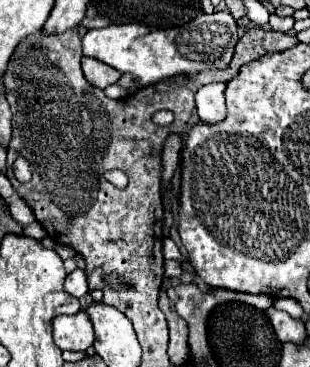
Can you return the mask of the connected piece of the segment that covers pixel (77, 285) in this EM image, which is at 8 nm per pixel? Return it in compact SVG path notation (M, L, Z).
M75 269L73 273L67 275L67 279L65 279L65 291L69 295L73 295L73 297L83 297L89 291L87 277L85 277L85 273L81 269Z

